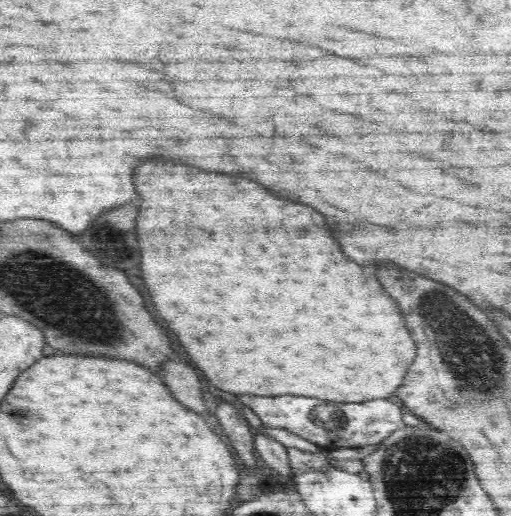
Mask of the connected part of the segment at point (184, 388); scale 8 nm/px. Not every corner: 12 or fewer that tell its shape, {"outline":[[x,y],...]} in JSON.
{"outline":[[161,364],[167,390],[199,415],[207,415],[206,387],[191,366]]}

